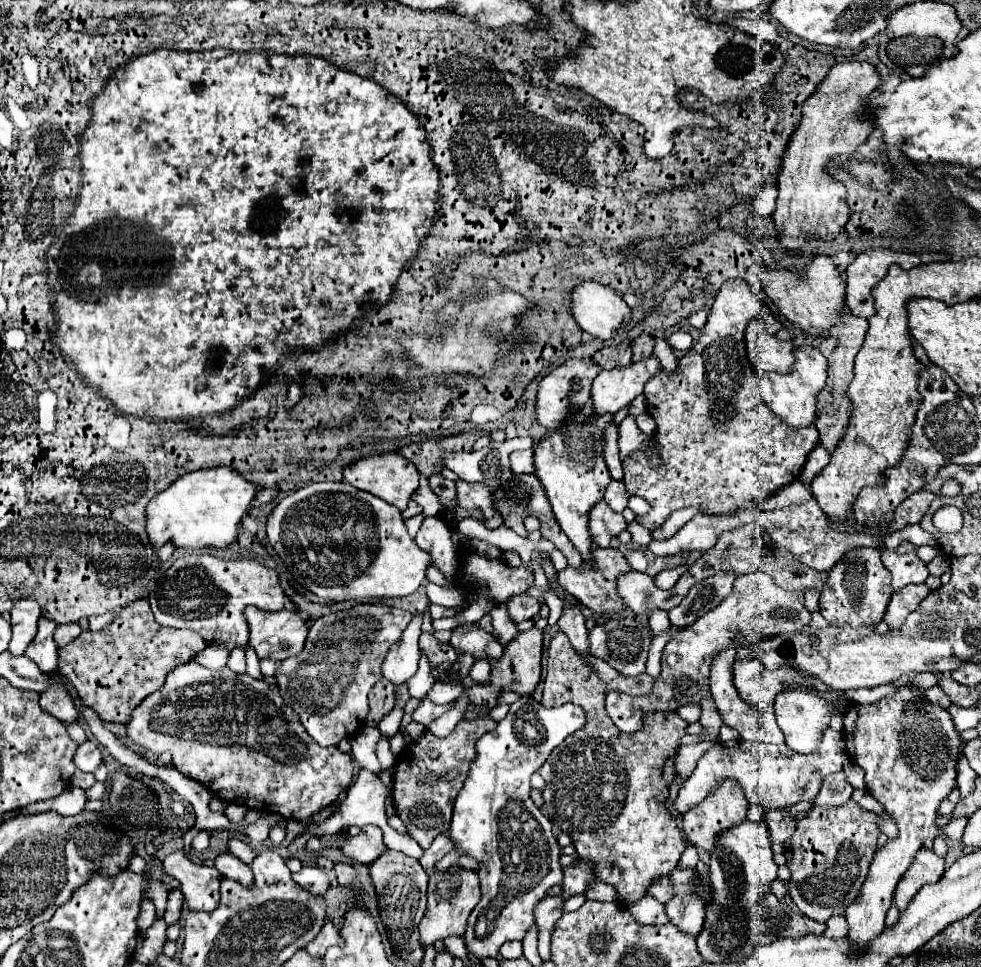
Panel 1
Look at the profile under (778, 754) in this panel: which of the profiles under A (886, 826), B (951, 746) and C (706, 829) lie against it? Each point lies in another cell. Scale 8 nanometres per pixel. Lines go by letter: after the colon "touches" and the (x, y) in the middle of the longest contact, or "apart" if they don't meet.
A: apart
B: touches (845, 743)
C: touches (717, 789)

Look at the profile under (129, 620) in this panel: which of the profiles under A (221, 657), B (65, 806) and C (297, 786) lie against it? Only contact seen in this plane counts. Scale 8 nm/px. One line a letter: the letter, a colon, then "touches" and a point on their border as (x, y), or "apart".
A: touches (197, 651)
B: apart
C: touches (157, 689)

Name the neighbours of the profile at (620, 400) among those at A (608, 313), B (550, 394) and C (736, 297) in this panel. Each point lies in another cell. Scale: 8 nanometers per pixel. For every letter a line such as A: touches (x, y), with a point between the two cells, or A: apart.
A: apart
B: touches (592, 382)
C: touches (649, 380)

